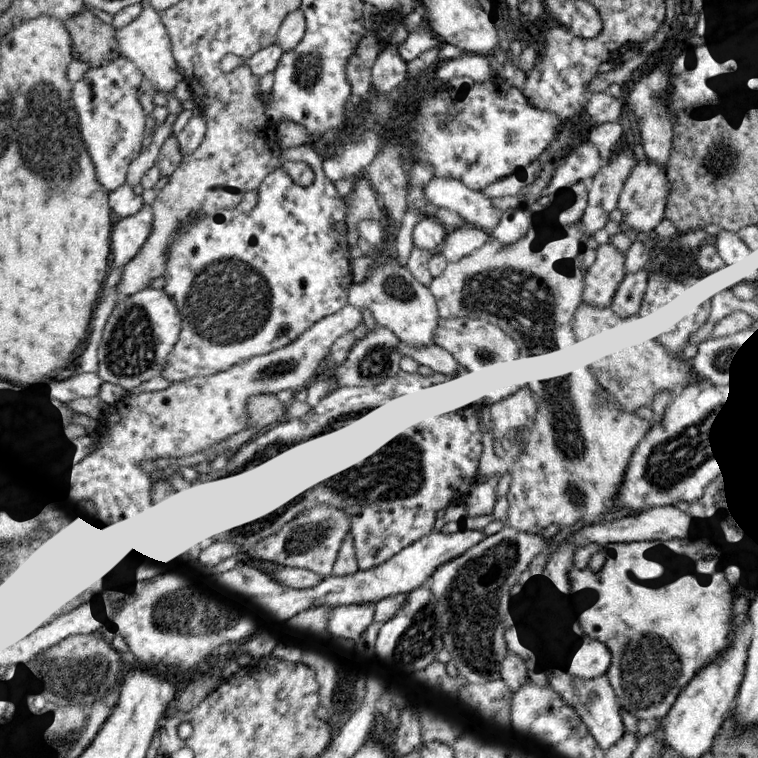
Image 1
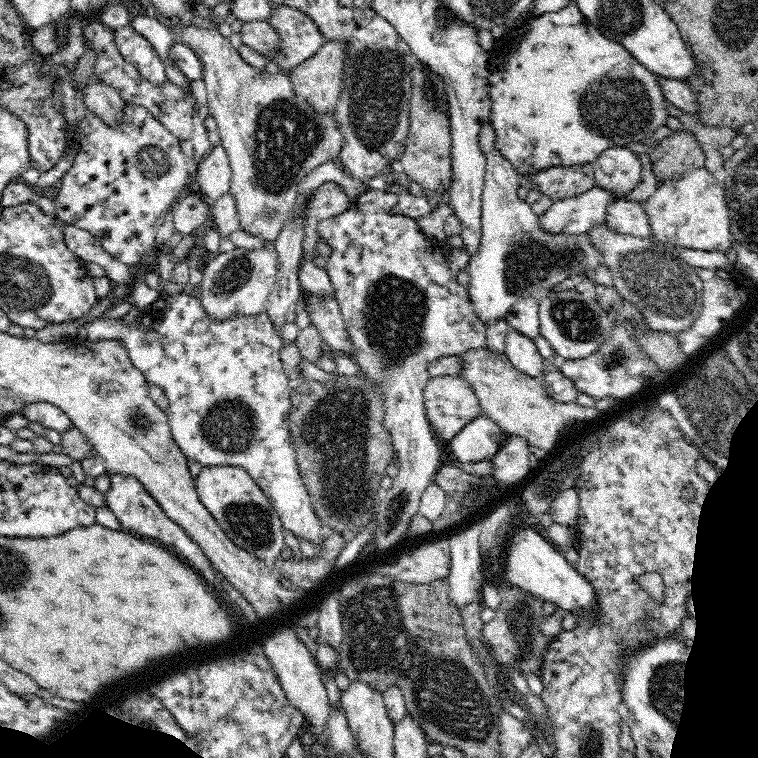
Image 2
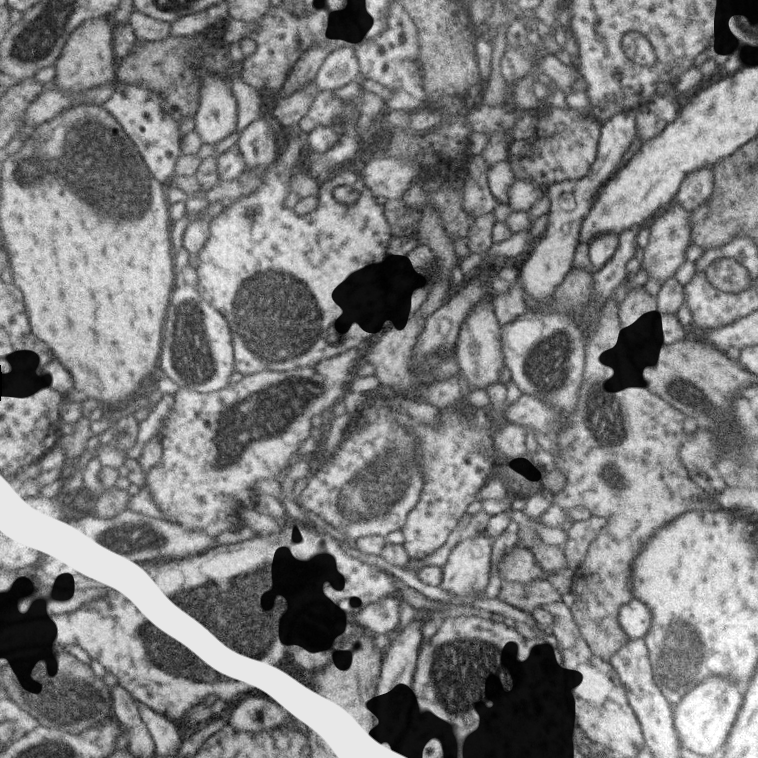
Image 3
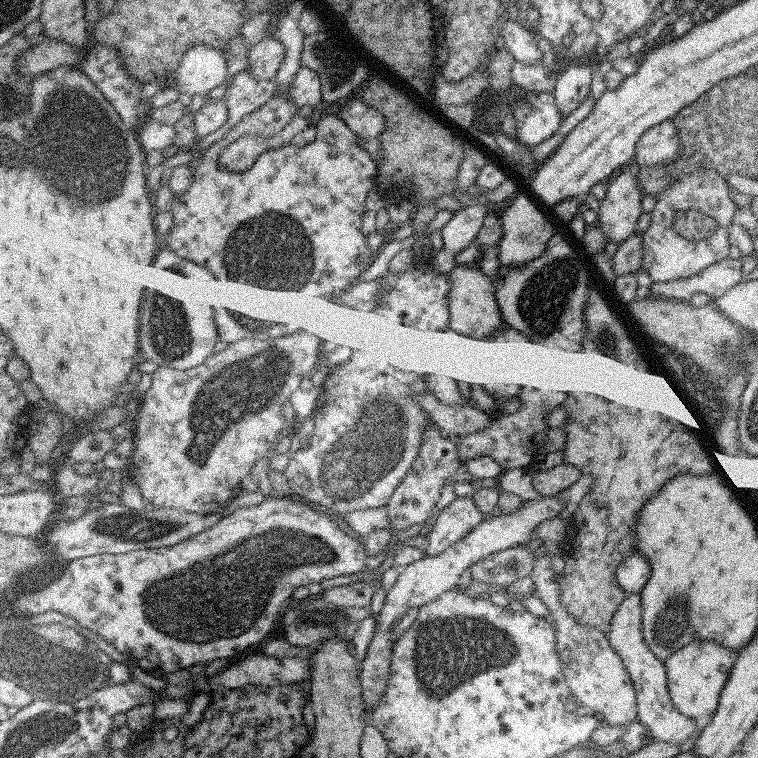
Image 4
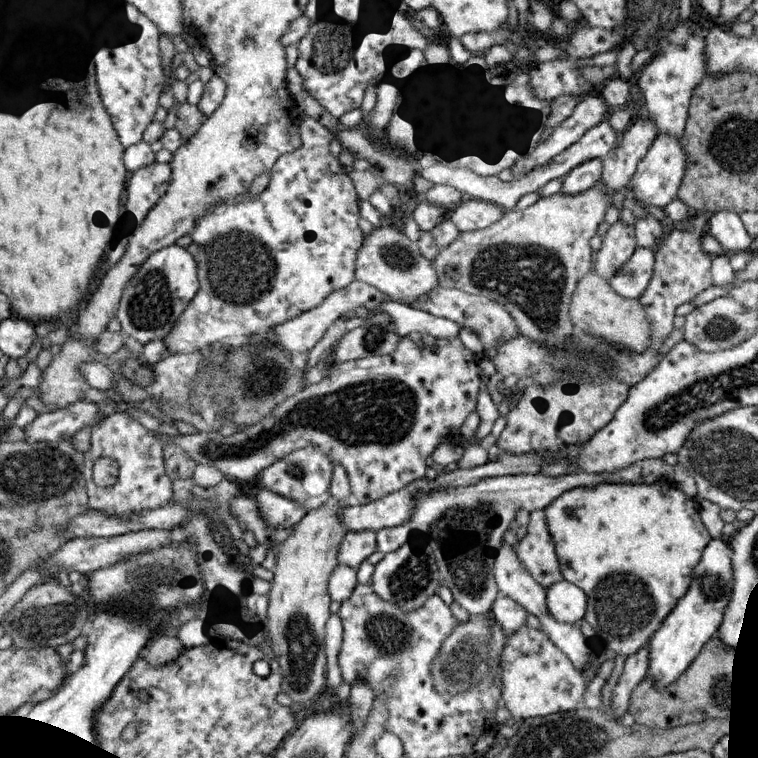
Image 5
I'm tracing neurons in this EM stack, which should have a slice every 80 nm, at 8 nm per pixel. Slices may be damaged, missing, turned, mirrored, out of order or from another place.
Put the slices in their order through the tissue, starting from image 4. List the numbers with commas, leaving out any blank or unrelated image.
4, 3, 1, 5, 2

